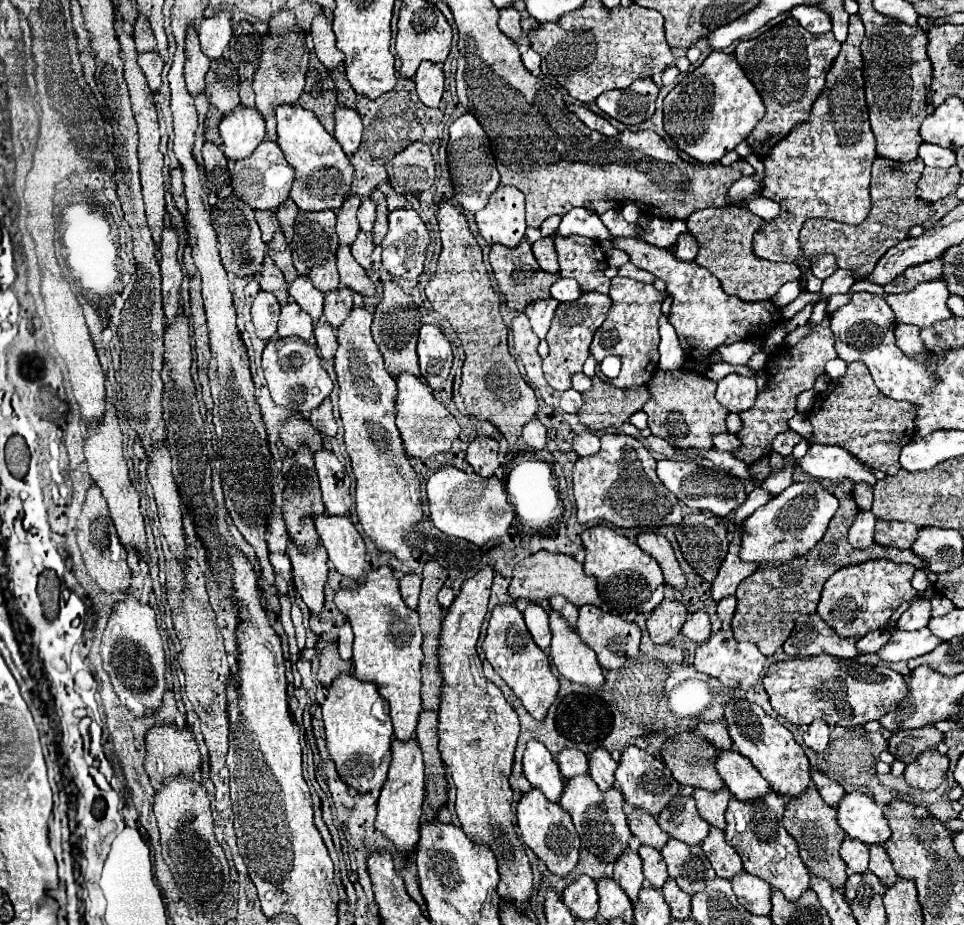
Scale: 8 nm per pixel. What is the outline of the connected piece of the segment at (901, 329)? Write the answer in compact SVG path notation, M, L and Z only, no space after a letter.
M896 325L896 345L906 351L906 355L910 355L912 359L920 359L920 361L928 361L930 351L926 349L926 345L920 339L920 329L912 327L912 325Z

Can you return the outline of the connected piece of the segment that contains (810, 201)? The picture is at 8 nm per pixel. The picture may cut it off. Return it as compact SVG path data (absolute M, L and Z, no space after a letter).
M850 15L848 39L826 75L824 91L818 95L810 109L808 121L796 125L788 137L784 137L762 159L766 167L762 195L780 203L780 215L776 221L768 221L754 235L756 255L768 261L802 261L810 267L808 259L796 249L798 233L806 219L822 217L830 221L842 221L848 225L860 225L870 213L870 167L876 159L874 135L868 121L868 105L864 97L862 77L862 39L864 25L860 15Z

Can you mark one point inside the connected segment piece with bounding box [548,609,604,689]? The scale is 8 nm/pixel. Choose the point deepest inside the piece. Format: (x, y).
(578, 663)

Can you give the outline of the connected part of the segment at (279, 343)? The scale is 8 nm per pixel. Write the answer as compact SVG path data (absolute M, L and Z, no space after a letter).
M288 337L288 339L270 341L262 353L262 369L274 403L294 413L310 413L332 391L332 381L326 369L322 367L322 359L318 357L316 349L304 339Z

